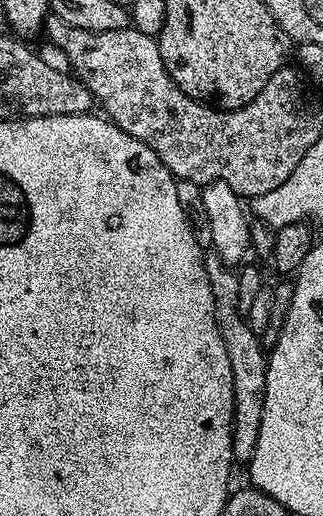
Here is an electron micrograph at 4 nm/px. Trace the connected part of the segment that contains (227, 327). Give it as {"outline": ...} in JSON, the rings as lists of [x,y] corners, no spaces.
{"outline":[[[214,254],[205,255],[204,265],[210,278],[210,294],[214,294],[214,310],[222,342],[226,346],[226,358],[230,358],[230,374],[234,382],[234,414],[232,415],[233,461],[251,461],[258,446],[258,430],[262,426],[262,406],[268,358],[261,344],[261,337],[250,330],[245,313],[238,310],[238,275],[225,266]]]}

